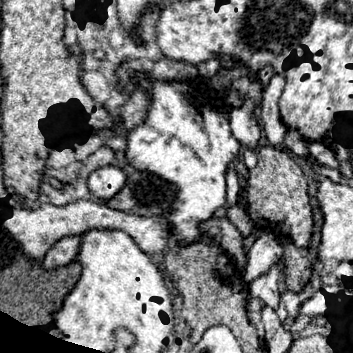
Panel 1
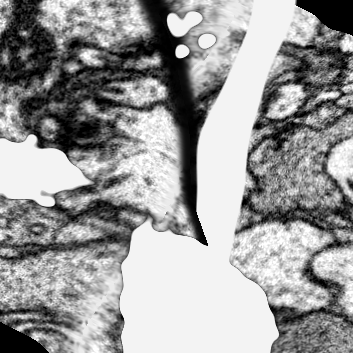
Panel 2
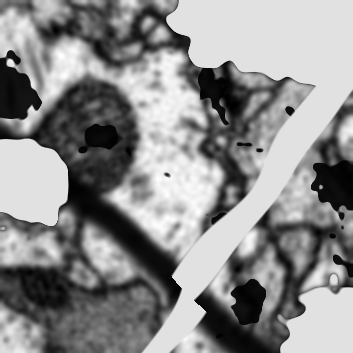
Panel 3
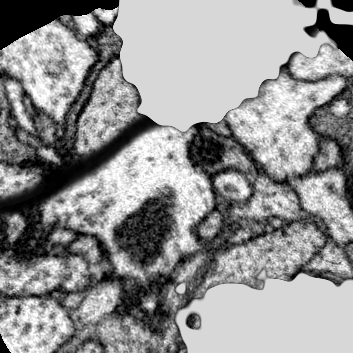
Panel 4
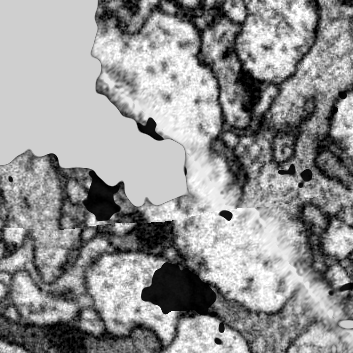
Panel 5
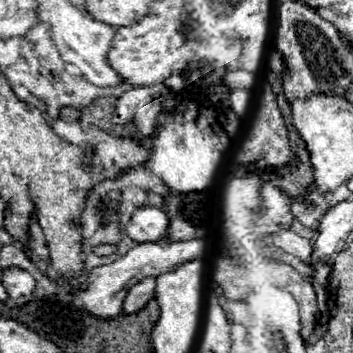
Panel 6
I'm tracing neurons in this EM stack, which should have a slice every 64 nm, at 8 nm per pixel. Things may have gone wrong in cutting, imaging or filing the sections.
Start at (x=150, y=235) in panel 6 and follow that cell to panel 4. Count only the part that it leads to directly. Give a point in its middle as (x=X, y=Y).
(x=232, y=186)

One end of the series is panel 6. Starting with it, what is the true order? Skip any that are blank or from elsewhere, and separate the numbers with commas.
6, 1, 2, 4, 3, 5

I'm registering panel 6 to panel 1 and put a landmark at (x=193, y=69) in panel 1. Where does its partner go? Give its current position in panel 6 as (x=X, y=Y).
(x=158, y=83)

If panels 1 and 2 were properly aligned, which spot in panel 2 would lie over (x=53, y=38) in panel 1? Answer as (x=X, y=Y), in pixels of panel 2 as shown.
(x=2, y=266)

